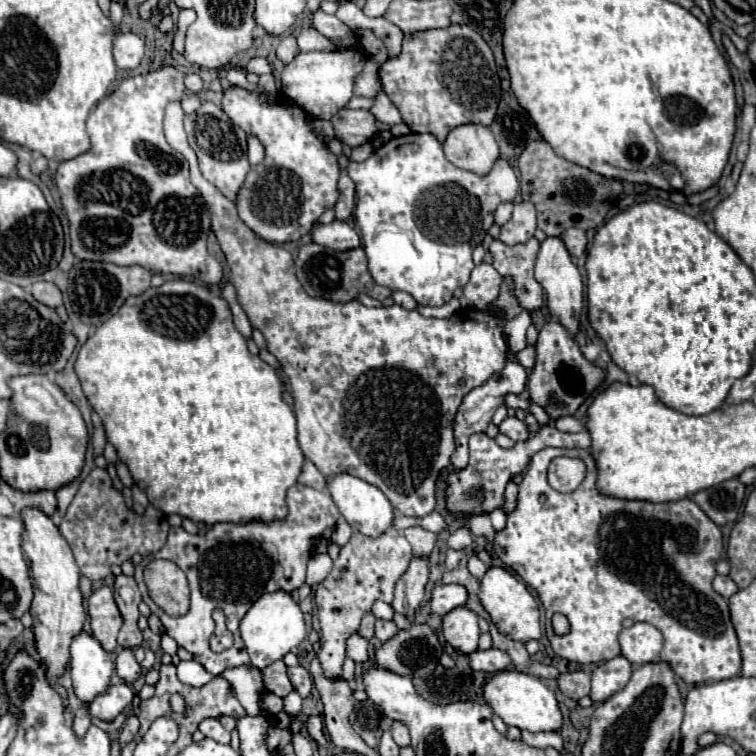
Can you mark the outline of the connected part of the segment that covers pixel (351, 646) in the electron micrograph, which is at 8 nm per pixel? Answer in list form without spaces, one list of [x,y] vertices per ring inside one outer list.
[[[353,632],[349,638],[347,638],[347,658],[351,658],[353,662],[367,662],[369,660],[369,640],[363,638],[359,632]]]

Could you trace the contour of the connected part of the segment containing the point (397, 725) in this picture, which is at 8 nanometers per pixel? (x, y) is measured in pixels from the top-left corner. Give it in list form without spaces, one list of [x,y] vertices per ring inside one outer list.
[[[393,720],[393,724],[391,724],[391,736],[397,742],[397,746],[409,746],[411,744],[411,740],[409,740],[409,728],[403,722]]]

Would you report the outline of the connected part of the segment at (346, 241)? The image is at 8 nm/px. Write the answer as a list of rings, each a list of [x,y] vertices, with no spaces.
[[[333,220],[331,224],[315,224],[311,230],[311,238],[315,244],[329,246],[333,250],[353,250],[361,244],[353,226],[341,220]]]

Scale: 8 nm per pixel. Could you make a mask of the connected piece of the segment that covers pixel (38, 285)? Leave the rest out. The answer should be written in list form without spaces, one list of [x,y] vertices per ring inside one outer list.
[[[35,282],[31,286],[31,294],[35,296],[35,300],[39,300],[41,304],[47,304],[49,308],[57,308],[63,304],[61,290],[53,282]]]

